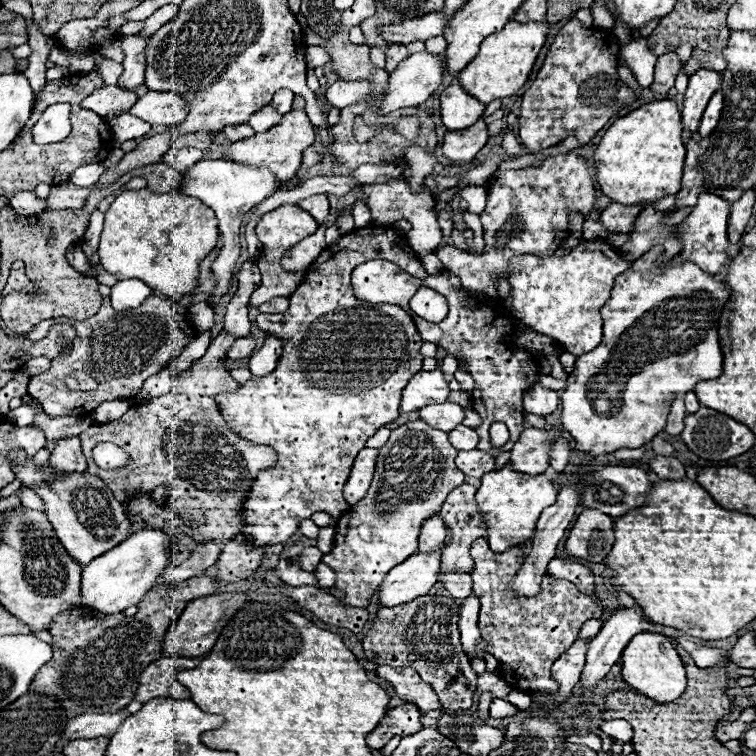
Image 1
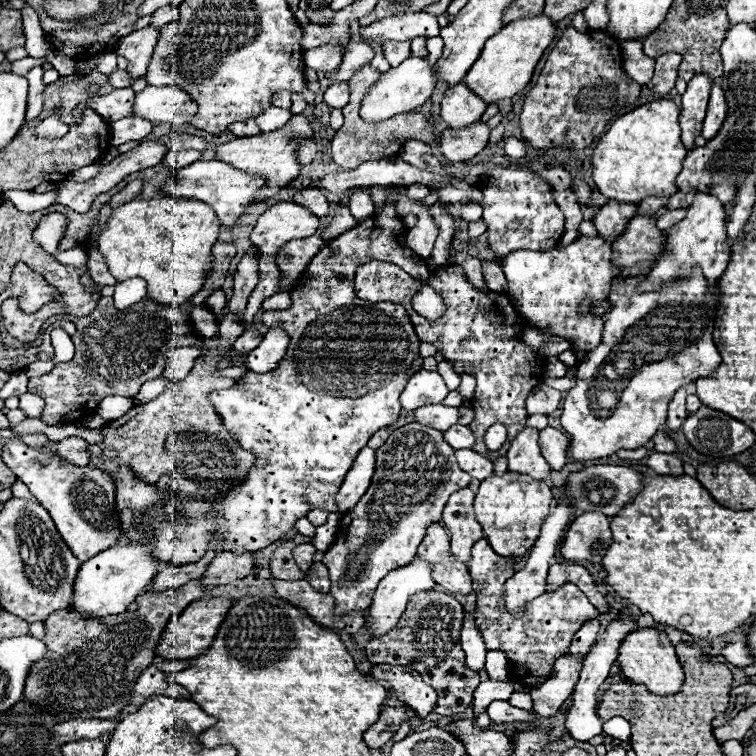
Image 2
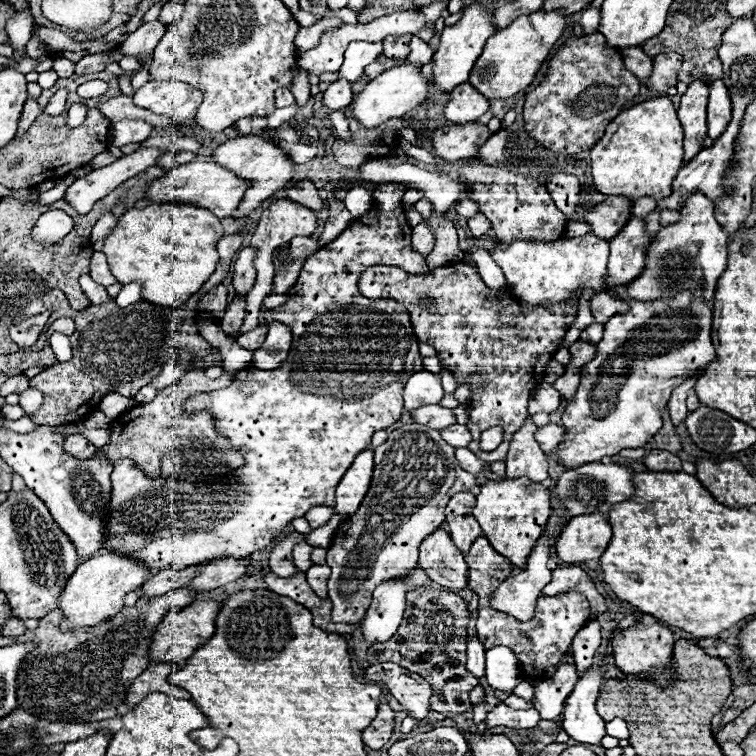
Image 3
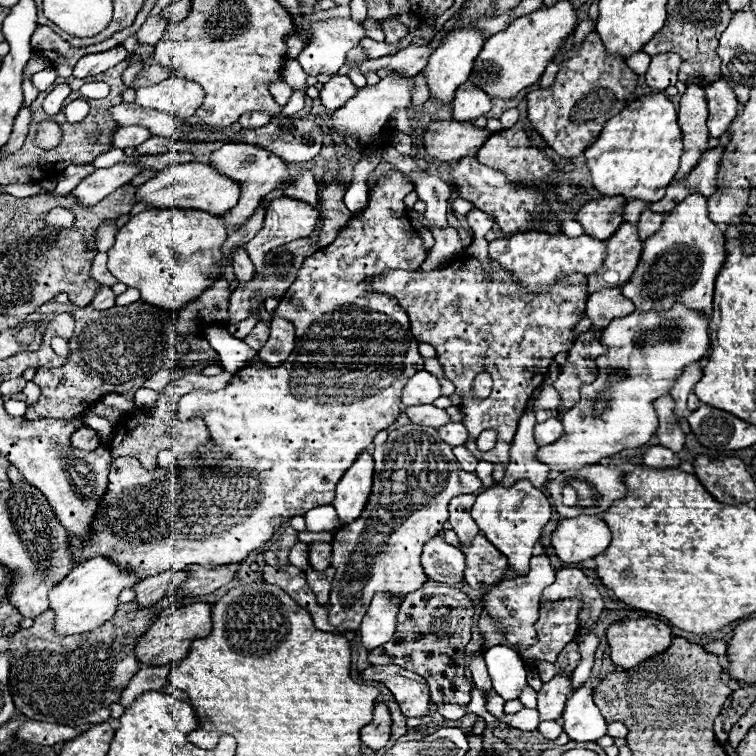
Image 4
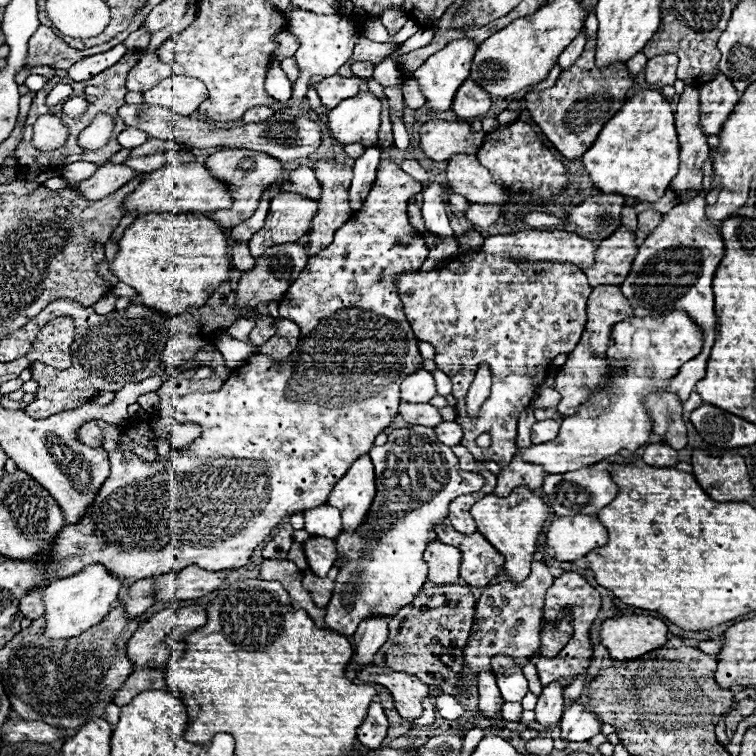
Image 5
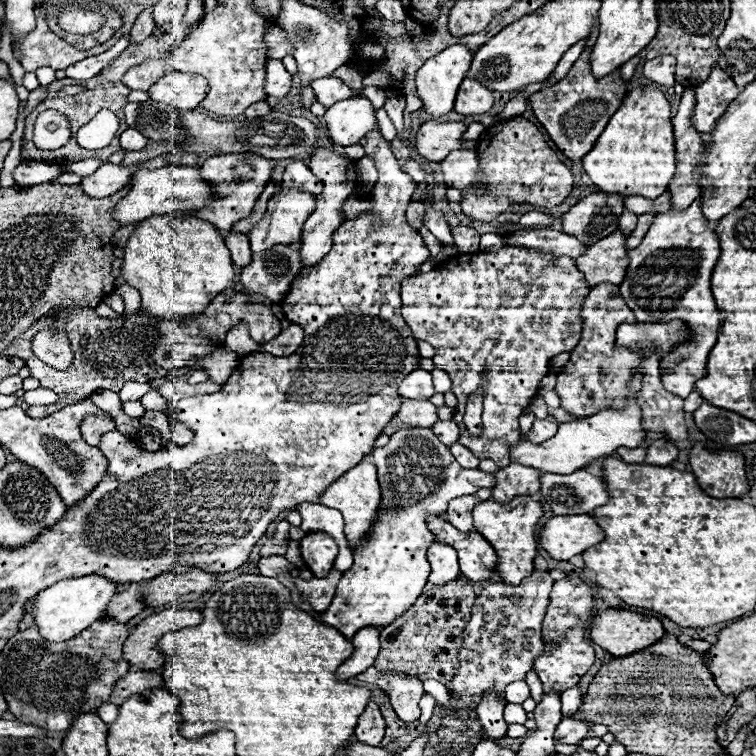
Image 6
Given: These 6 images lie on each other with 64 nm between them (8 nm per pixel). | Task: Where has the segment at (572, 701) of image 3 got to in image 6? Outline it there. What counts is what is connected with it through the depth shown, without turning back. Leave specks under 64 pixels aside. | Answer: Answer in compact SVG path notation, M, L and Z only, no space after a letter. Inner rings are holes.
M578 714L566 716L566 718L562 718L562 722L558 724L554 738L556 738L558 742L564 742L564 744L578 744L578 742L582 742L582 740L588 736L590 728L592 728L592 722L580 720Z

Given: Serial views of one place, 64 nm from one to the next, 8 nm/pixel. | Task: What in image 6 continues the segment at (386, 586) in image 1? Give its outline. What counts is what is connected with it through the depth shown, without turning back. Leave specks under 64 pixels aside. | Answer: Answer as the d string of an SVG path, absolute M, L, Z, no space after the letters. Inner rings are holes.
M376 626L360 628L354 634L352 644L354 644L354 654L338 668L340 680L348 680L374 664L380 650L380 628Z

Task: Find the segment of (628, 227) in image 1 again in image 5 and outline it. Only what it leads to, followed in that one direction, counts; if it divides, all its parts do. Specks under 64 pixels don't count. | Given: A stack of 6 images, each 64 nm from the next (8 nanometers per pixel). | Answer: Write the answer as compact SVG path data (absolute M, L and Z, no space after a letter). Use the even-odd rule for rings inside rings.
M598 194L586 198L576 206L568 220L578 226L578 236L590 240L604 240L620 228L620 212L624 208L624 196Z

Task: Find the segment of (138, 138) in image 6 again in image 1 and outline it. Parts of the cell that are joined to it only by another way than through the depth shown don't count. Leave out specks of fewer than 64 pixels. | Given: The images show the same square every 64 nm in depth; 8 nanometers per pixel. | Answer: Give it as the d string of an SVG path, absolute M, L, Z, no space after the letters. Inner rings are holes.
M124 112L112 120L108 120L112 132L114 132L114 142L116 146L120 146L122 142L126 140L134 140L134 138L140 138L144 136L148 130L150 130L150 124L140 120L138 116L130 114L130 112Z

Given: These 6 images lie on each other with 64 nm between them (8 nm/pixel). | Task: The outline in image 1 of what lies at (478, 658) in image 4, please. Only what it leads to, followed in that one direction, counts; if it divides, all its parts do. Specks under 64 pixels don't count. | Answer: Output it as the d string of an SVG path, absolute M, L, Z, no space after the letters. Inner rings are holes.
M470 592L466 598L462 598L458 628L460 628L460 634L462 634L462 646L464 646L466 654L482 658L484 654L476 648L476 640L480 638L478 612L480 612L480 600L478 600L478 596L474 596L474 592Z

